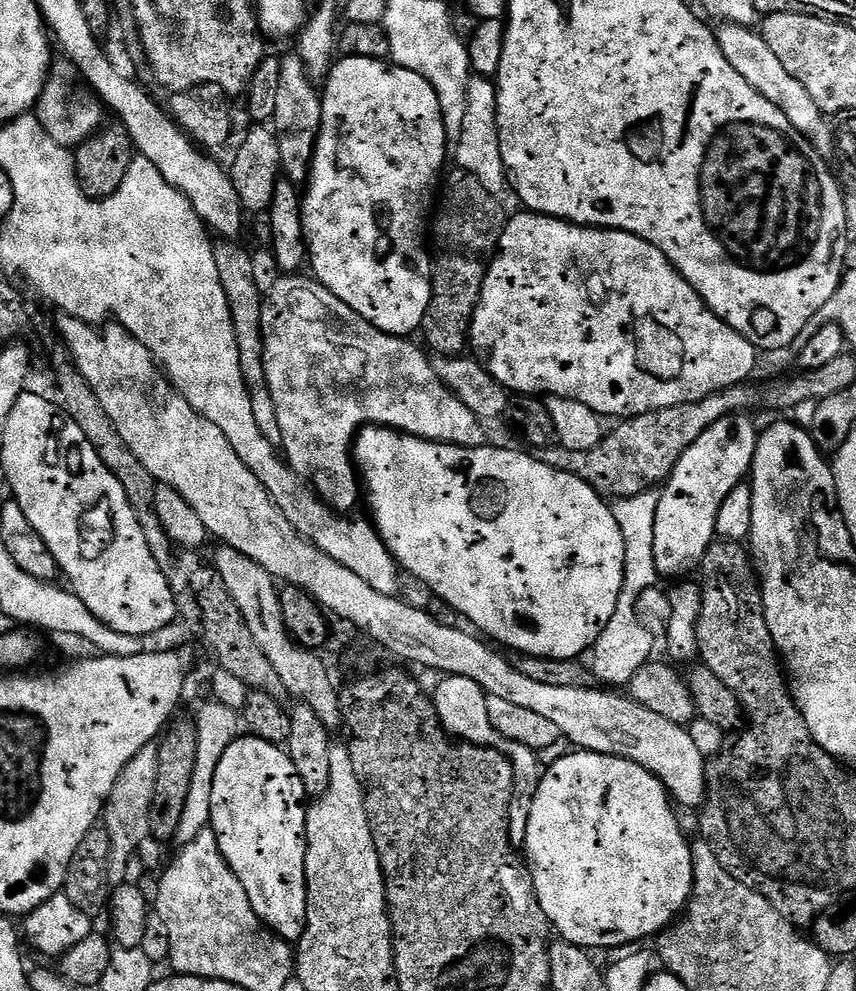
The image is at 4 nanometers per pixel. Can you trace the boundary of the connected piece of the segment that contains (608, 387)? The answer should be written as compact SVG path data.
M527 210L521 213L521 216L516 216L513 220L511 217L505 223L504 233L500 235L499 249L488 266L488 275L485 276L480 291L480 301L472 315L470 333L470 348L475 359L509 393L565 396L590 406L590 410L594 410L601 418L631 418L686 402L698 402L723 388L745 383L749 379L747 376L756 368L756 347L708 309L694 286L690 286L690 282L682 278L682 274L670 263L666 254L658 250L658 246L650 246L650 242L634 234L619 232L613 228L589 228L583 224L570 224L567 220L556 219L555 216L542 216Z

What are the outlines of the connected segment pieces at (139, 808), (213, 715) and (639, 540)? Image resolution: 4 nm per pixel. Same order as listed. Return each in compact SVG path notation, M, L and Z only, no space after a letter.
M148 744L118 774L114 790L108 795L108 803L102 813L102 827L110 834L112 847L112 865L108 871L113 881L123 882L126 878L126 862L139 850L139 843L147 838L150 830L150 810L154 802L154 786L158 782L158 747Z
M210 702L204 705L199 710L198 716L195 716L194 723L198 734L198 751L195 758L193 781L190 782L189 797L186 798L182 819L176 831L175 843L180 846L193 841L203 828L211 823L210 803L213 794L214 773L218 768L218 762L222 760L222 756L226 752L226 747L232 744L239 733L238 728L242 726L239 713L237 711L235 713L228 705L220 702Z
M649 490L631 496L625 500L615 501L611 505L614 518L618 522L618 530L622 530L622 538L626 546L626 562L624 563L624 581L622 594L618 598L618 606L614 610L614 618L602 630L596 643L590 649L592 664L590 671L597 681L604 686L626 686L638 674L643 664L649 663L652 656L652 636L646 625L640 621L640 612L636 603L643 592L648 592L658 583L654 554L652 553L652 535L654 534L654 514L656 503L660 501L660 492Z

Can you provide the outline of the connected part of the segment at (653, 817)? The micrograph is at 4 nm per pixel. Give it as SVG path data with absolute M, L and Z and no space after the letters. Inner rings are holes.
M583 750L569 751L569 756L556 760L552 765L543 769L540 785L530 806L530 822L526 822L526 838L522 845L528 870L532 874L532 885L536 891L538 902L546 914L549 925L558 931L559 939L568 940L571 944L585 950L592 948L624 948L635 940L655 938L669 927L687 909L688 900L692 897L694 870L692 869L692 844L684 837L680 824L676 821L677 809L670 799L664 784L650 770L642 770L629 760L606 754L594 754Z

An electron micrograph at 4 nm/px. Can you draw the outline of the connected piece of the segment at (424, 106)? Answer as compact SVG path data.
M344 56L333 63L322 88L322 122L320 133L316 139L316 153L312 159L312 171L308 173L306 191L302 196L304 206L304 241L308 243L311 275L319 280L350 310L354 310L366 322L370 322L378 330L391 336L411 337L412 331L419 329L424 323L424 315L430 306L432 297L432 256L424 249L424 227L429 227L428 211L433 211L432 187L444 168L444 159L449 159L450 145L446 138L446 126L442 118L442 106L438 102L438 94L422 74L414 74L414 70L400 68L388 60L371 60L357 56Z

